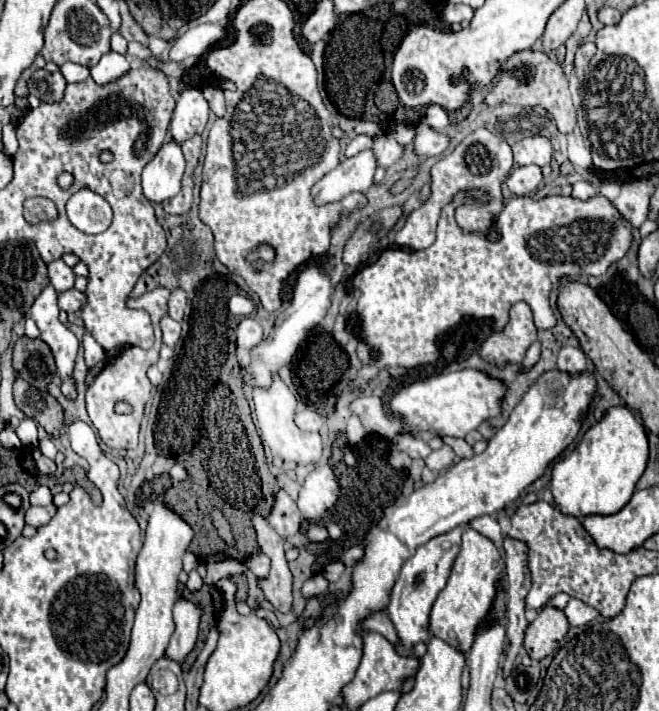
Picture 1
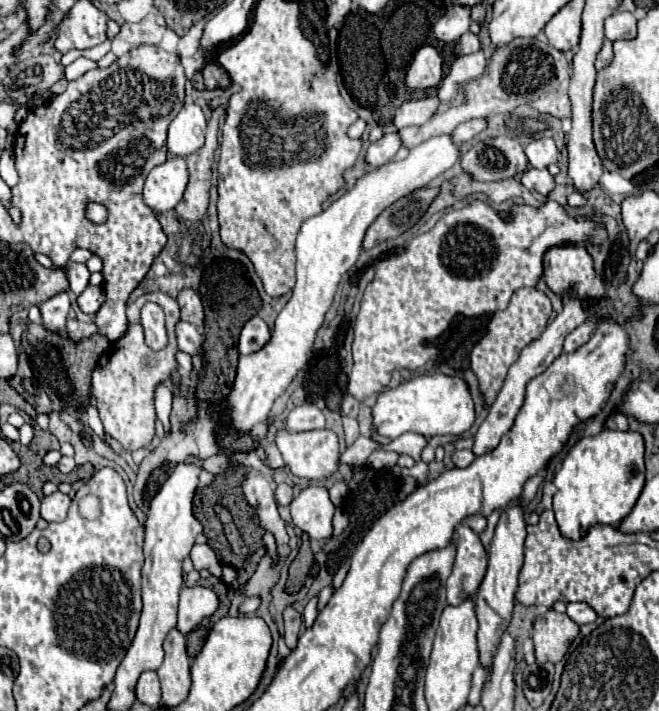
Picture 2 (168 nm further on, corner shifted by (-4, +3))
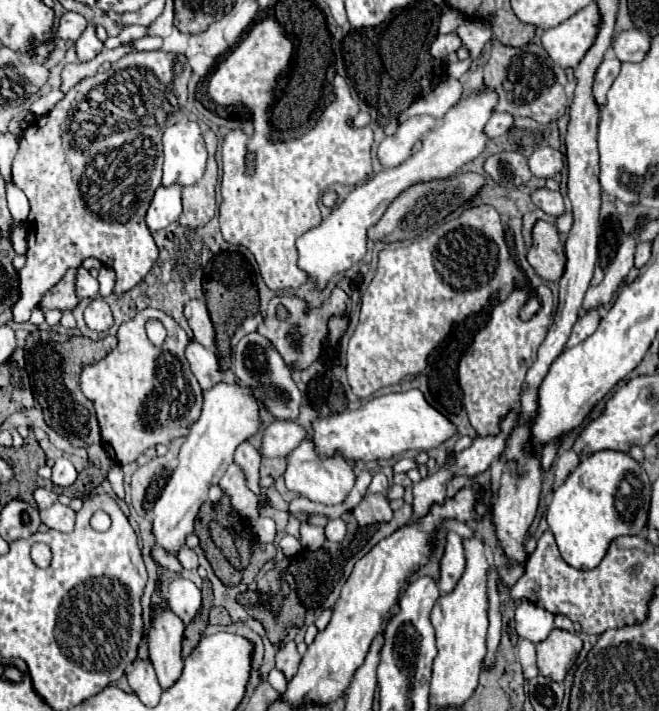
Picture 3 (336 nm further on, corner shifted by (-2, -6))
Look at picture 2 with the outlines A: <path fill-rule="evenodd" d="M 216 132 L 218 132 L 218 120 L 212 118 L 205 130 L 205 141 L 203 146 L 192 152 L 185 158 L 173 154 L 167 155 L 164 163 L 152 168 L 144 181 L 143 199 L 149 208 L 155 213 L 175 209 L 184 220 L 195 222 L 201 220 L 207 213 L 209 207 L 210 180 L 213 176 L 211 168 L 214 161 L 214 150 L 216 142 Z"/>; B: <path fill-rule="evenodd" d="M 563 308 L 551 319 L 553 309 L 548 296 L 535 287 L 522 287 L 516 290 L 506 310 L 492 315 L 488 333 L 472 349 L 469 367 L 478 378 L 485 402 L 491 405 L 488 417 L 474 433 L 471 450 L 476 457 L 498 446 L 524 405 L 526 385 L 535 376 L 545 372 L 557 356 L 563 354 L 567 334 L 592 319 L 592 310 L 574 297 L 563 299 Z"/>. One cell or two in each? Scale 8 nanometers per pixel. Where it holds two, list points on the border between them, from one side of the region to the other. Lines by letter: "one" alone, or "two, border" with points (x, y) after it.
A: two, border (185, 158), (188, 181), (175, 208)
B: two, border (550, 318), (541, 334), (535, 337), (509, 366), (505, 379), (491, 405)

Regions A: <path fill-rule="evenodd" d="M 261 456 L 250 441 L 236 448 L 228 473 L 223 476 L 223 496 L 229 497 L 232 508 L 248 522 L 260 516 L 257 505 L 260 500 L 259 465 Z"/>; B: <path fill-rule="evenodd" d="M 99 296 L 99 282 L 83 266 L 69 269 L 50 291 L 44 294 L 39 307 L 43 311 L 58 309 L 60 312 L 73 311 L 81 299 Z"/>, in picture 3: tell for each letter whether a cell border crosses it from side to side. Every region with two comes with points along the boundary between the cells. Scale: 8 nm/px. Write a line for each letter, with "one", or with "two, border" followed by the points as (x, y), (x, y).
A: two, border (233, 462), (243, 471), (247, 486), (259, 497)
B: two, border (76, 269), (75, 293), (80, 299)

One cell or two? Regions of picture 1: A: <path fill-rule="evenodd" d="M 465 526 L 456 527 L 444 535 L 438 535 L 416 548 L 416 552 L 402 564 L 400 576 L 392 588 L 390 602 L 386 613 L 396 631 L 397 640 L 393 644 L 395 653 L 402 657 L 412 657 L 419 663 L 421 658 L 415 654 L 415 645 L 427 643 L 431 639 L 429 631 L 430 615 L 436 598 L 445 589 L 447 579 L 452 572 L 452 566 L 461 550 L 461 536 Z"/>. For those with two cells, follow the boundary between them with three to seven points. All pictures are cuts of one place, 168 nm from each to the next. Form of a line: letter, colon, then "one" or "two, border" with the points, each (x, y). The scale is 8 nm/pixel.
A: one

